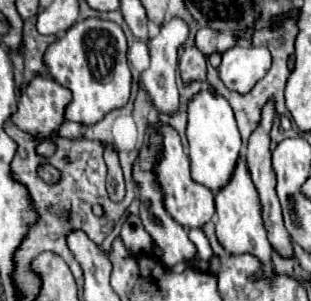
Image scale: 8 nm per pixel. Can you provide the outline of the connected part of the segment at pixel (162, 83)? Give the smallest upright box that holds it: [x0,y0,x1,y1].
[142,17,190,115]

